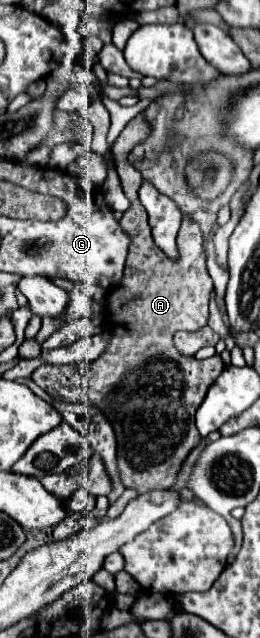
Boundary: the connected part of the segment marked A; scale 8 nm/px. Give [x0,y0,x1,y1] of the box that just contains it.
[34,113,224,493]

